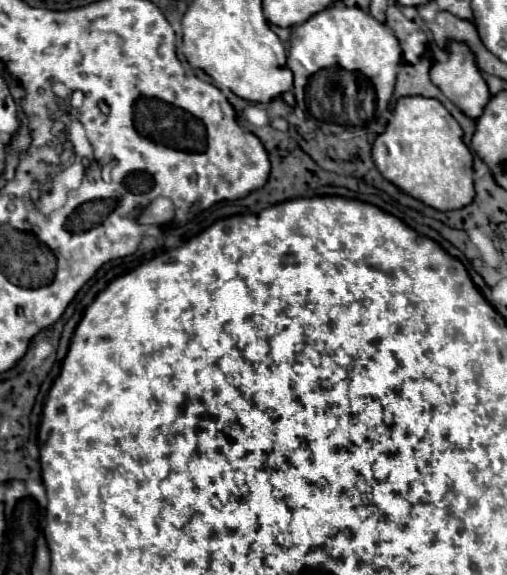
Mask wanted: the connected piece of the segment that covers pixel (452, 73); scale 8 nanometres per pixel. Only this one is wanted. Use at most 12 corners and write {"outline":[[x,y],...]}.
{"outline":[[448,41],[430,81],[470,119],[490,101],[474,53]]}

